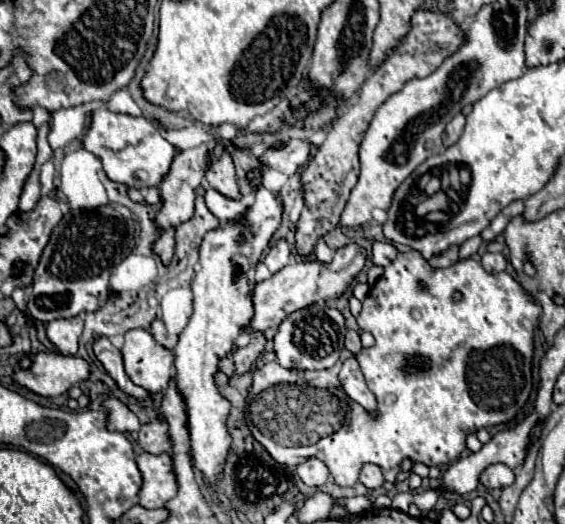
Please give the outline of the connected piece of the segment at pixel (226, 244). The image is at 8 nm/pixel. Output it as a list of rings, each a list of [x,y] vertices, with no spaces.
[[[263,168],[247,172],[247,178],[255,190],[255,202],[247,208],[243,222],[229,222],[217,230],[209,230],[199,250],[201,270],[195,274],[193,290],[193,314],[187,328],[179,334],[179,342],[173,350],[177,368],[177,386],[187,406],[187,426],[191,434],[191,456],[195,468],[199,468],[209,484],[221,478],[223,462],[231,446],[231,436],[225,426],[229,414],[229,402],[217,392],[213,374],[217,372],[219,356],[231,352],[235,338],[241,334],[253,316],[251,292],[255,286],[255,266],[267,248],[273,232],[281,224],[283,202],[281,198],[263,186]]]

